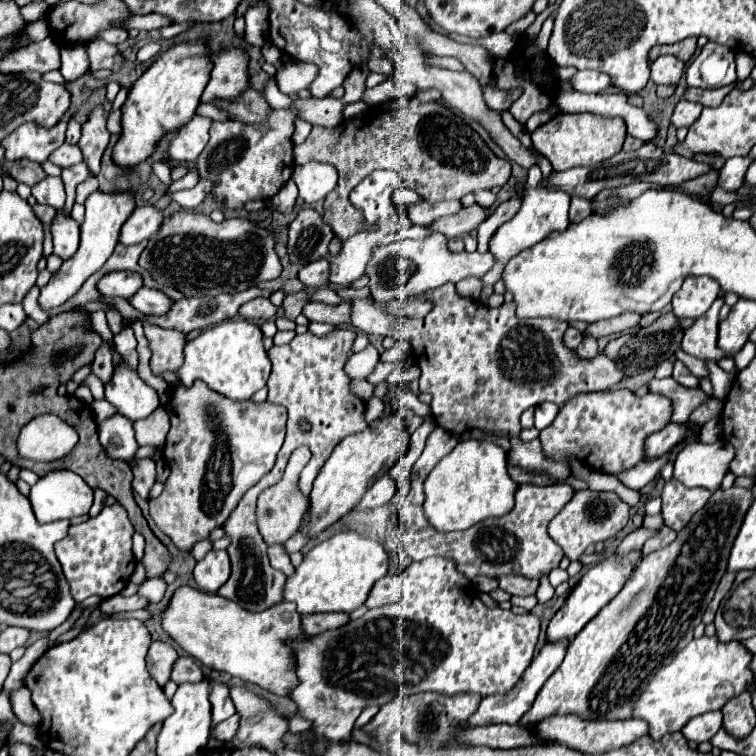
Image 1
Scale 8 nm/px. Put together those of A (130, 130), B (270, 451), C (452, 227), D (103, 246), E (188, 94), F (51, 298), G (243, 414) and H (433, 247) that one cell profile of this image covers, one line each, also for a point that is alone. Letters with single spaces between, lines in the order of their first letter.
A E
B G
C
D F
H

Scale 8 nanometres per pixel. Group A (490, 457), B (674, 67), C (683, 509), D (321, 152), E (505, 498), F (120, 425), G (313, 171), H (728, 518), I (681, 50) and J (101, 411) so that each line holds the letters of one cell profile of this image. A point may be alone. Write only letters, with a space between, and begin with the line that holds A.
A E
B
C
D
F
G
H
I
J

